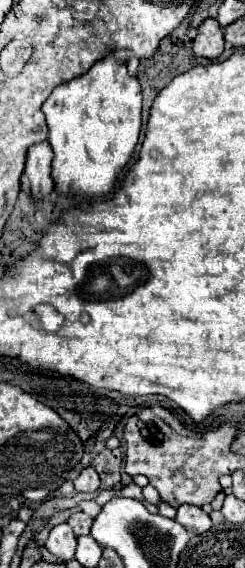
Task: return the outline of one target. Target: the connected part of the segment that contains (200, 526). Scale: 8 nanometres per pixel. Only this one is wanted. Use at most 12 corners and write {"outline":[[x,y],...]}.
{"outline":[[184,504],[176,522],[190,534],[204,534],[212,526],[202,508]]}

